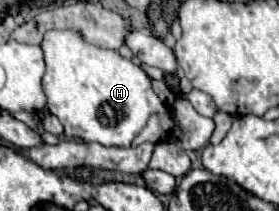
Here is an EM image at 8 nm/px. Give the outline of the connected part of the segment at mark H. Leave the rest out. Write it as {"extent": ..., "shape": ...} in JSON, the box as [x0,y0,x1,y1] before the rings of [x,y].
{"extent":[42,30,172,146],"shape":[[[78,30],[46,32],[42,50],[46,58],[46,74],[42,84],[48,96],[48,110],[62,122],[66,138],[98,142],[102,146],[138,146],[148,140],[160,142],[168,138],[168,132],[172,130],[172,114],[154,94],[150,76],[136,62],[124,58],[118,50],[108,50],[86,42]]]}

